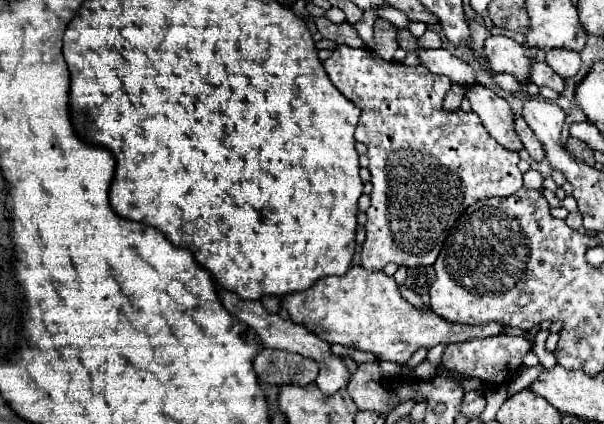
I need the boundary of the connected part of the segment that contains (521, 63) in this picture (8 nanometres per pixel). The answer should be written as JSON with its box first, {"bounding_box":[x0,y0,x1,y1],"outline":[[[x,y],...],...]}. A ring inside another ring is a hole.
{"bounding_box":[484,36,530,84],"outline":[[[490,36],[484,44],[484,56],[490,72],[512,74],[520,84],[530,80],[530,58],[524,48],[508,36]]]}

